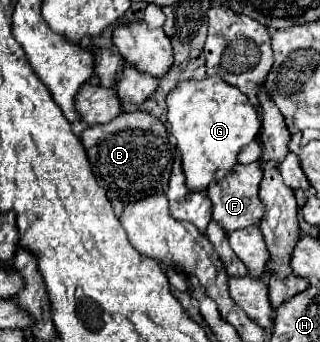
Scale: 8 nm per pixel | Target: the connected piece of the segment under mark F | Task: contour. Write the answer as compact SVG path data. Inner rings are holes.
M249 163L249 165L237 165L231 175L227 175L223 181L213 183L213 187L207 187L207 195L213 203L213 221L217 221L225 231L243 229L249 225L257 225L263 215L263 205L259 201L259 183L263 177L261 163Z

